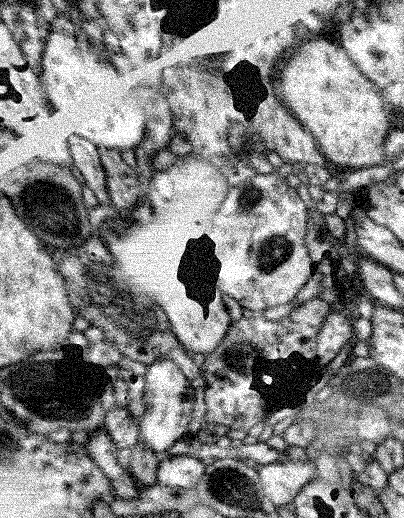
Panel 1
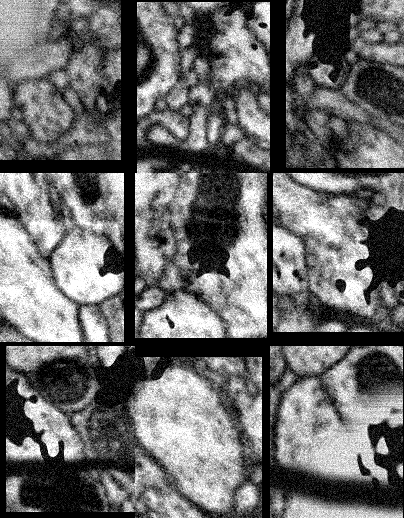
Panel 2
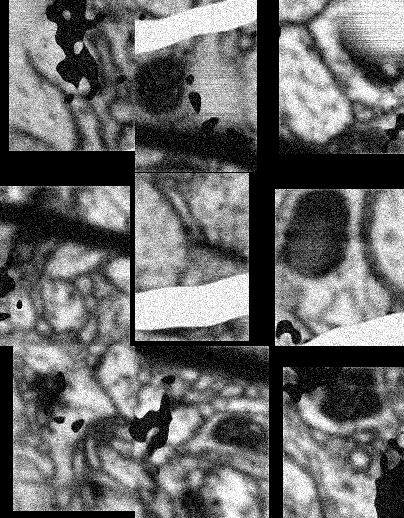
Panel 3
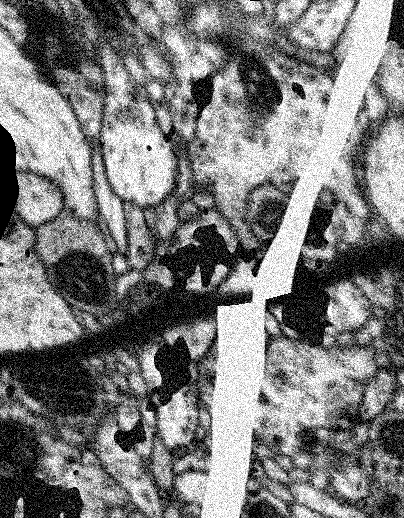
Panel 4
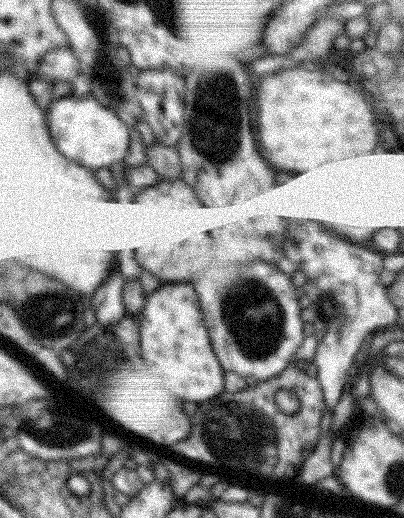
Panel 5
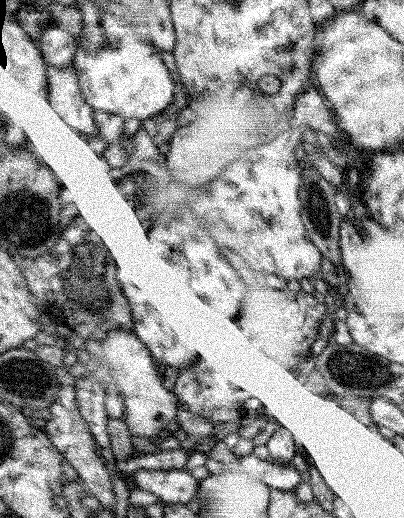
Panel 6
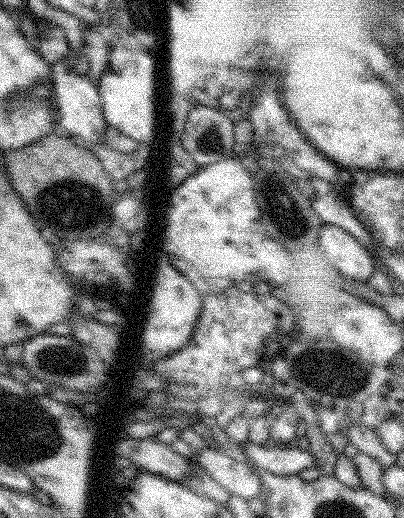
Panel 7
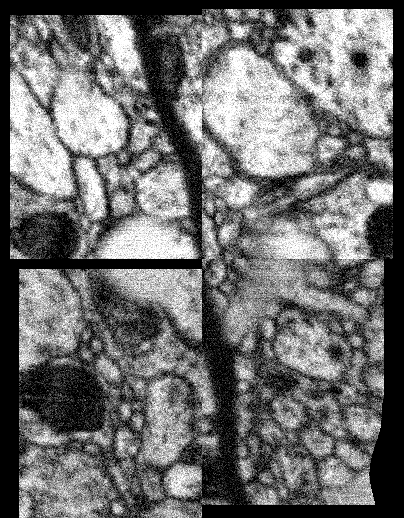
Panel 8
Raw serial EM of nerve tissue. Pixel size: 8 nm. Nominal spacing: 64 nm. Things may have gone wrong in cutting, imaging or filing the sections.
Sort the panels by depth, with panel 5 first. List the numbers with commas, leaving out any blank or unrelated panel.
5, 3, 2, 8, 1, 4, 6, 7

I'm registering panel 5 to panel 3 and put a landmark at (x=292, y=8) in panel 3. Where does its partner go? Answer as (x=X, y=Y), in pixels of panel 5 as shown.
(x=181, y=269)

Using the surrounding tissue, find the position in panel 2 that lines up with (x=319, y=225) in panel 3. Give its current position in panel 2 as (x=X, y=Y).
(x=215, y=203)

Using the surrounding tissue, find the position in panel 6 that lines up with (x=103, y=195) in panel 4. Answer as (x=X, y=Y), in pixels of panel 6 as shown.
(x=71, y=111)

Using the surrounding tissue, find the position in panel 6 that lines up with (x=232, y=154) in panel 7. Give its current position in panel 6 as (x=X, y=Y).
(x=275, y=139)

